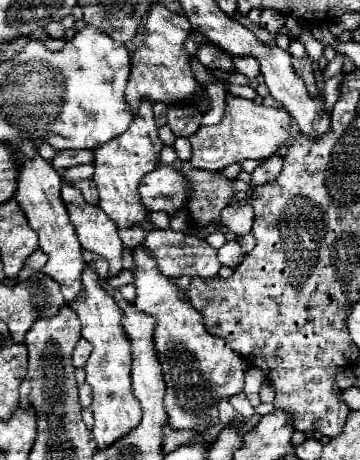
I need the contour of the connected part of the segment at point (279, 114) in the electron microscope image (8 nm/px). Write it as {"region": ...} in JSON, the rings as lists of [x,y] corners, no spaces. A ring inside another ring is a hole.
{"region":[[[228,94],[222,122],[214,126],[202,126],[198,132],[188,136],[192,144],[190,164],[194,168],[216,172],[242,158],[262,160],[278,152],[282,144],[288,142],[288,138],[290,138],[290,116],[284,108],[270,108]]]}

